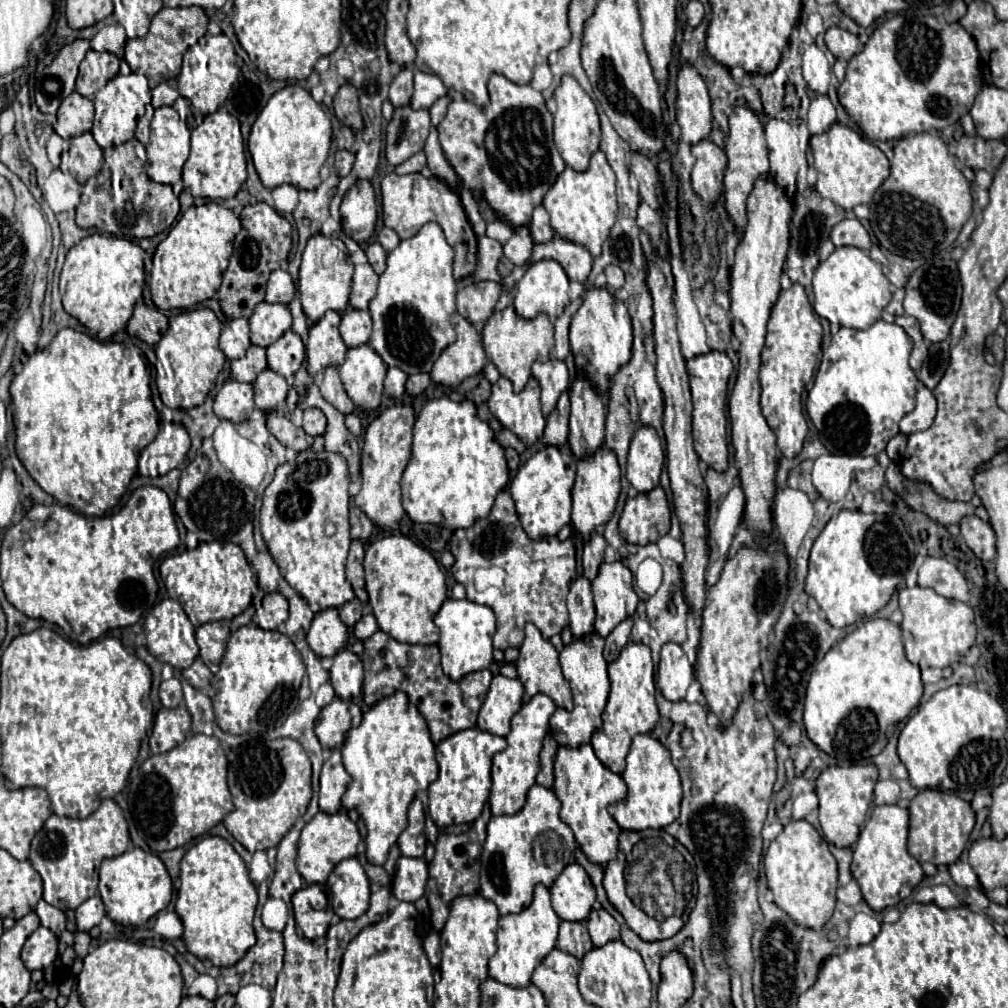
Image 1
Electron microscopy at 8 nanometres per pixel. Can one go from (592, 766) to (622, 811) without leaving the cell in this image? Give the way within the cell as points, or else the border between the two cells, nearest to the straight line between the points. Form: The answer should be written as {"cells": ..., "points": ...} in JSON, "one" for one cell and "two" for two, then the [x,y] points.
{"cells":"two","points":[[621,774],[626,782],[626,798],[611,804],[608,807],[608,811],[615,819],[615,822],[622,828],[622,831]]}

